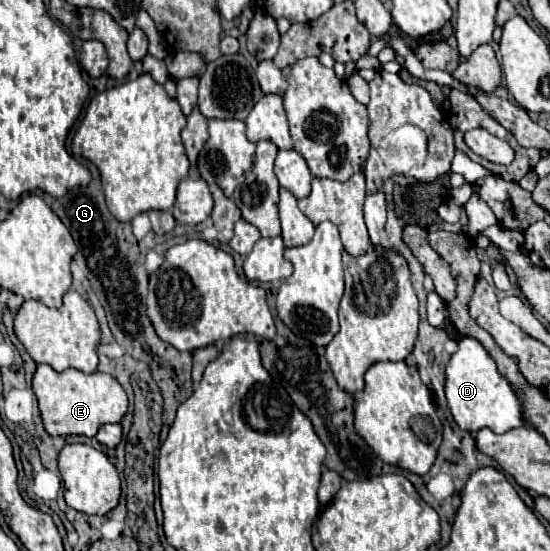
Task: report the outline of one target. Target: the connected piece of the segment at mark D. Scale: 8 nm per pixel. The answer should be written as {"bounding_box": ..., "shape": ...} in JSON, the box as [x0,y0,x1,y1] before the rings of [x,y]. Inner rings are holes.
{"bounding_box":[444,338,532,434],"shape":[[[462,338],[458,342],[458,350],[450,356],[450,362],[446,366],[444,390],[448,408],[456,424],[466,432],[478,432],[480,428],[486,426],[496,434],[504,434],[518,426],[532,428],[522,418],[520,400],[516,398],[516,392],[512,390],[510,382],[498,374],[496,362],[492,362],[490,354],[474,338]]]}

